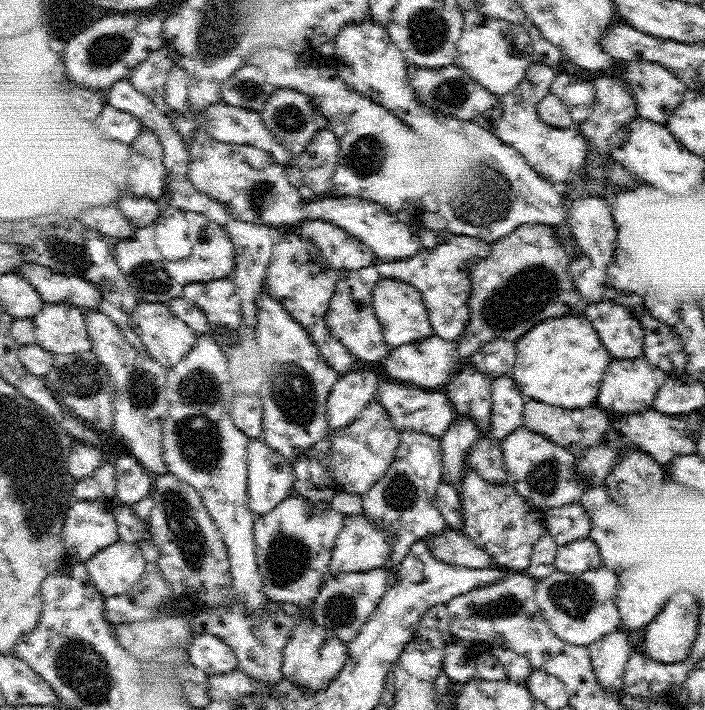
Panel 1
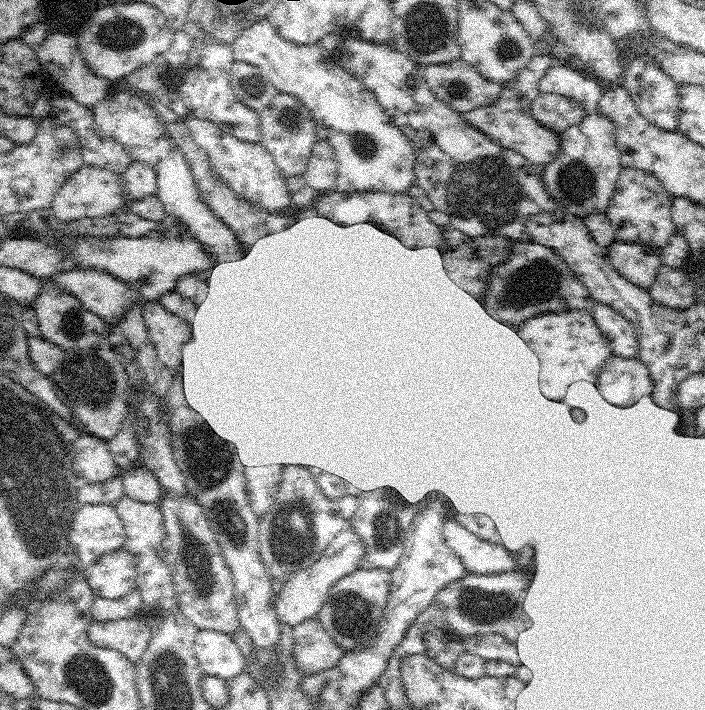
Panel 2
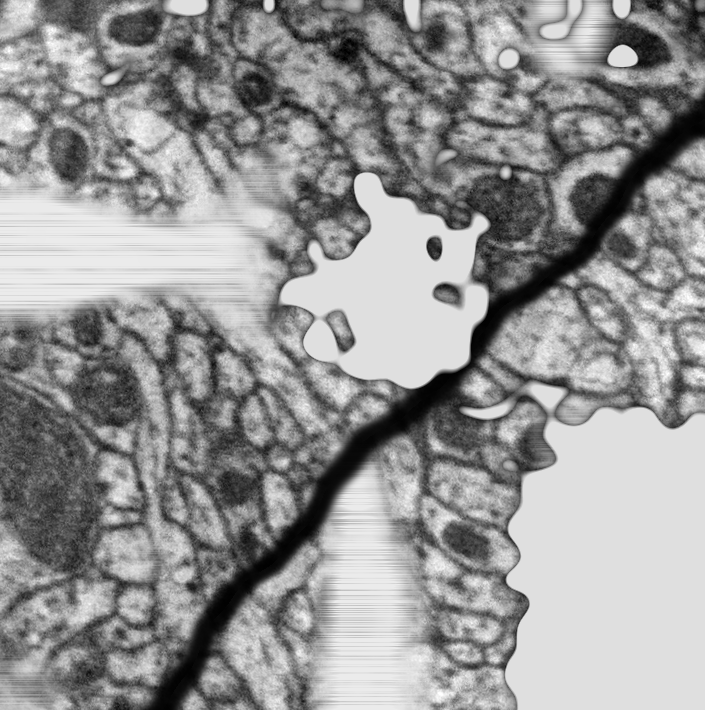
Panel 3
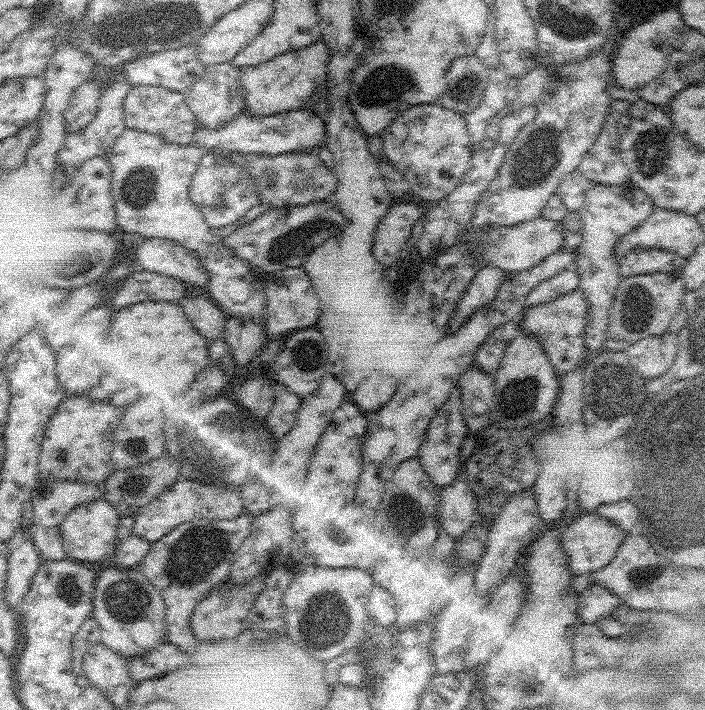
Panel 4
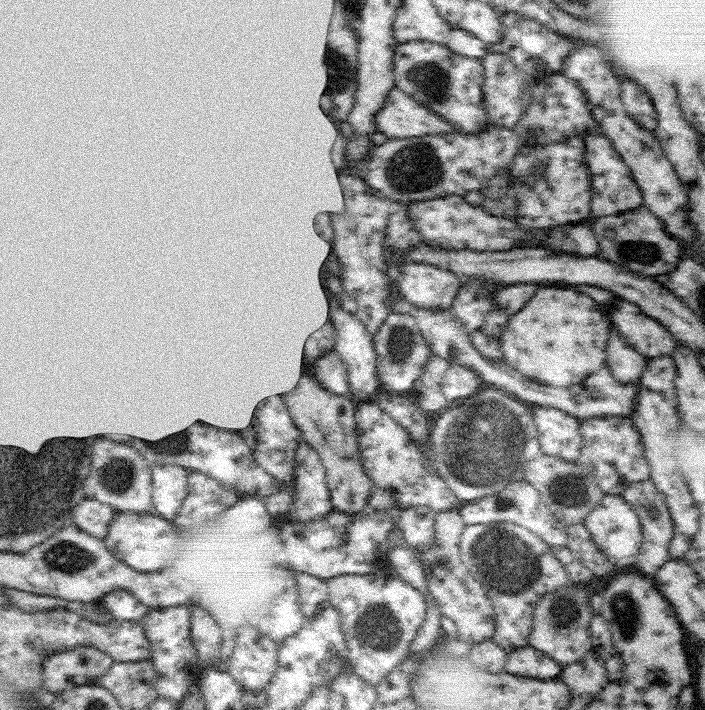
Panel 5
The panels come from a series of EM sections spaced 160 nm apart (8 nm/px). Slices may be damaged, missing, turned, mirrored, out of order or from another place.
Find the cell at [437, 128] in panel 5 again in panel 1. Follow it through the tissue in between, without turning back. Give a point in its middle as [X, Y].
[556, 154]

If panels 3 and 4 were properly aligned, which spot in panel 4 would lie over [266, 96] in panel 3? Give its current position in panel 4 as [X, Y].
[453, 97]

